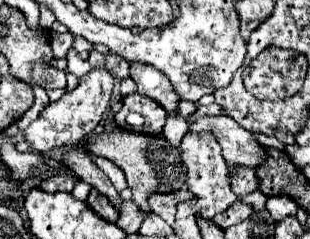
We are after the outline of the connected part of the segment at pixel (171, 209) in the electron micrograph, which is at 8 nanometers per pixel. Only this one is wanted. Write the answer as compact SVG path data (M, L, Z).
M180 189L180 191L174 191L174 193L166 193L166 195L160 195L160 193L154 193L150 195L150 211L156 213L158 217L162 217L166 223L174 223L176 219L176 207L178 203L182 201L190 201L194 199L194 193L190 193L188 189Z

